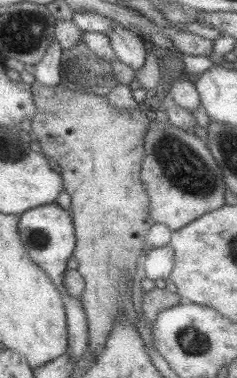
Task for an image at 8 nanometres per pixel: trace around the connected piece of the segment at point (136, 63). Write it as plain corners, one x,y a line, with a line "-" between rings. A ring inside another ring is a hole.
115,22
106,33
116,58
135,71
141,69
148,54
147,40
130,29

